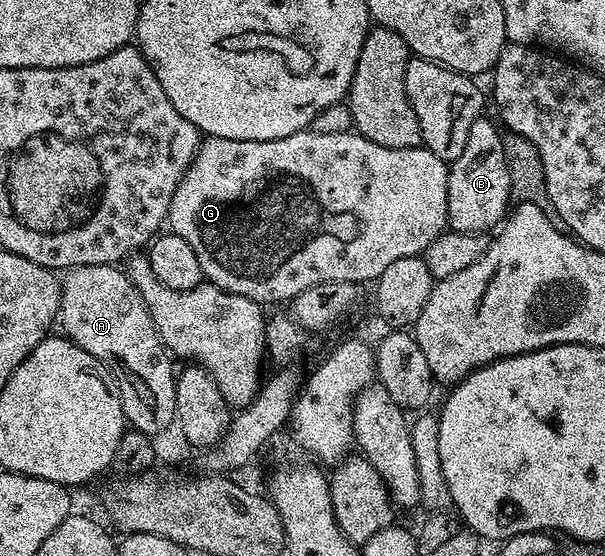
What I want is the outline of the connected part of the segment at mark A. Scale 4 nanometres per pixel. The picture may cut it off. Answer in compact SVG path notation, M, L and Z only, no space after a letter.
M109 263L105 265L85 265L84 267L70 268L61 279L61 301L59 302L57 323L60 328L63 326L62 334L66 336L66 338L70 339L72 343L77 344L81 349L85 349L85 353L93 356L110 374L111 371L115 374L116 380L114 379L114 382L117 384L119 399L123 403L124 420L126 420L134 430L153 436L160 434L162 430L175 423L175 380L177 378L177 371L176 368L171 368L171 362L173 362L172 356L169 354L167 348L164 347L161 337L153 325L153 317L149 317L149 309L145 309L145 301L141 301L141 293L137 293L137 289L129 281L126 270Z

